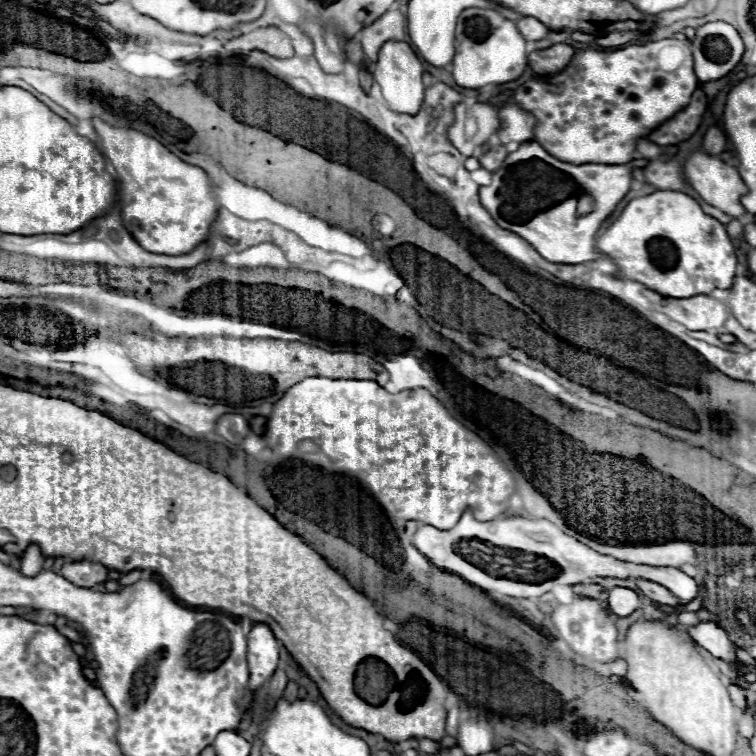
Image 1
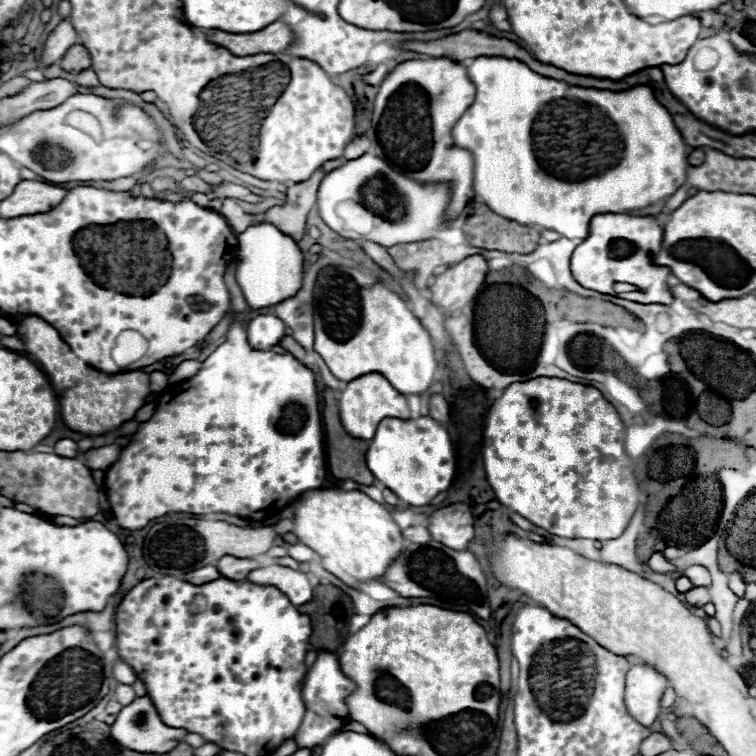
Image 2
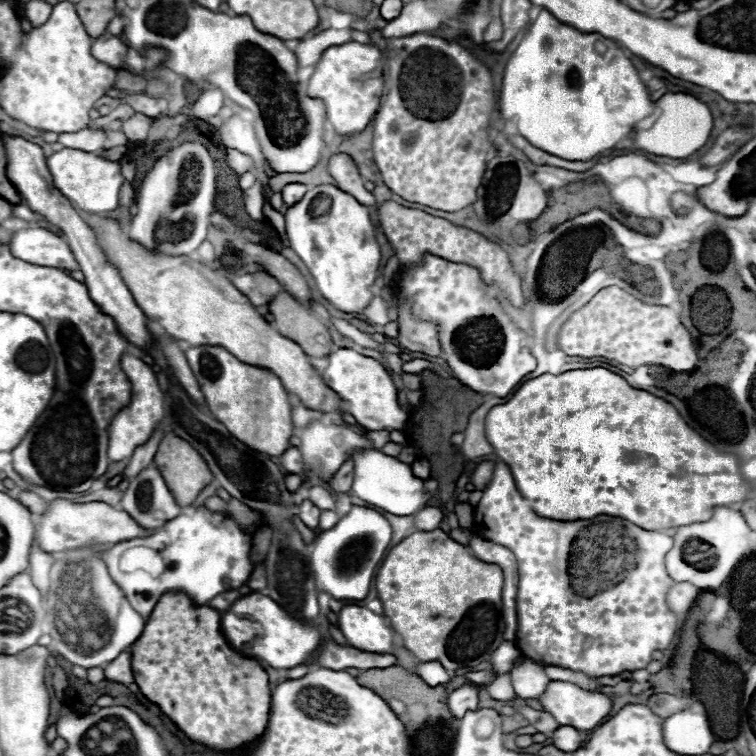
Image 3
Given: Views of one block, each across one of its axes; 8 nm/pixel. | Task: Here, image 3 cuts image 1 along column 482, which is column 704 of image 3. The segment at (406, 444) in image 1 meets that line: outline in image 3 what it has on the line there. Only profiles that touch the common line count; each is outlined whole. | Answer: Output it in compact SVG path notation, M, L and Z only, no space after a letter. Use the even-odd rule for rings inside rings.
M606 368L568 370L564 374L542 374L538 378L524 382L506 404L494 406L486 414L484 430L486 430L486 438L488 438L490 446L494 448L494 454L498 456L498 460L508 464L518 492L530 502L532 510L538 516L550 518L550 520L574 522L574 520L590 520L594 516L608 514L608 516L628 520L628 522L632 522L644 530L656 530L658 532L658 530L666 530L666 528L680 528L680 526L688 526L694 522L710 520L716 506L732 506L736 502L744 502L748 492L750 492L748 482L742 480L736 456L722 456L722 452L718 452L716 448L710 448L710 444L706 444L706 440L702 440L702 436L698 436L682 420L682 416L678 414L678 410L670 402L666 402L666 400L662 400L650 392L632 388L620 374L610 372Z

